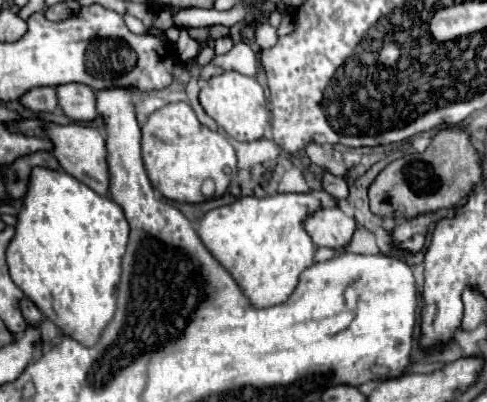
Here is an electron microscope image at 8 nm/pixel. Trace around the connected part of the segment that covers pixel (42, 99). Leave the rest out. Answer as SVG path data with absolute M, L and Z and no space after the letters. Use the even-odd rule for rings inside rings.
M42 86L42 88L32 88L28 90L20 102L34 110L34 112L54 112L58 106L58 96L56 96L56 88L52 86Z

